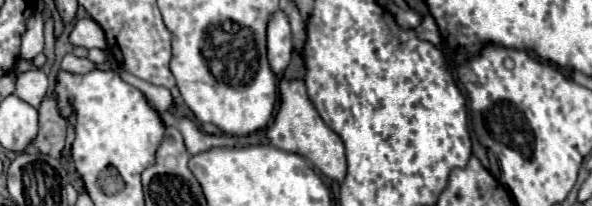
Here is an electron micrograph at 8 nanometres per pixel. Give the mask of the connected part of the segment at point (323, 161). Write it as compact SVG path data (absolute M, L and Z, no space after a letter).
M286 80L280 82L280 108L274 118L274 124L266 128L266 138L272 146L282 148L286 152L296 152L308 158L324 176L342 182L346 176L346 154L344 144L336 132L332 132L320 114L316 112L314 104L306 94L306 84L302 80Z

